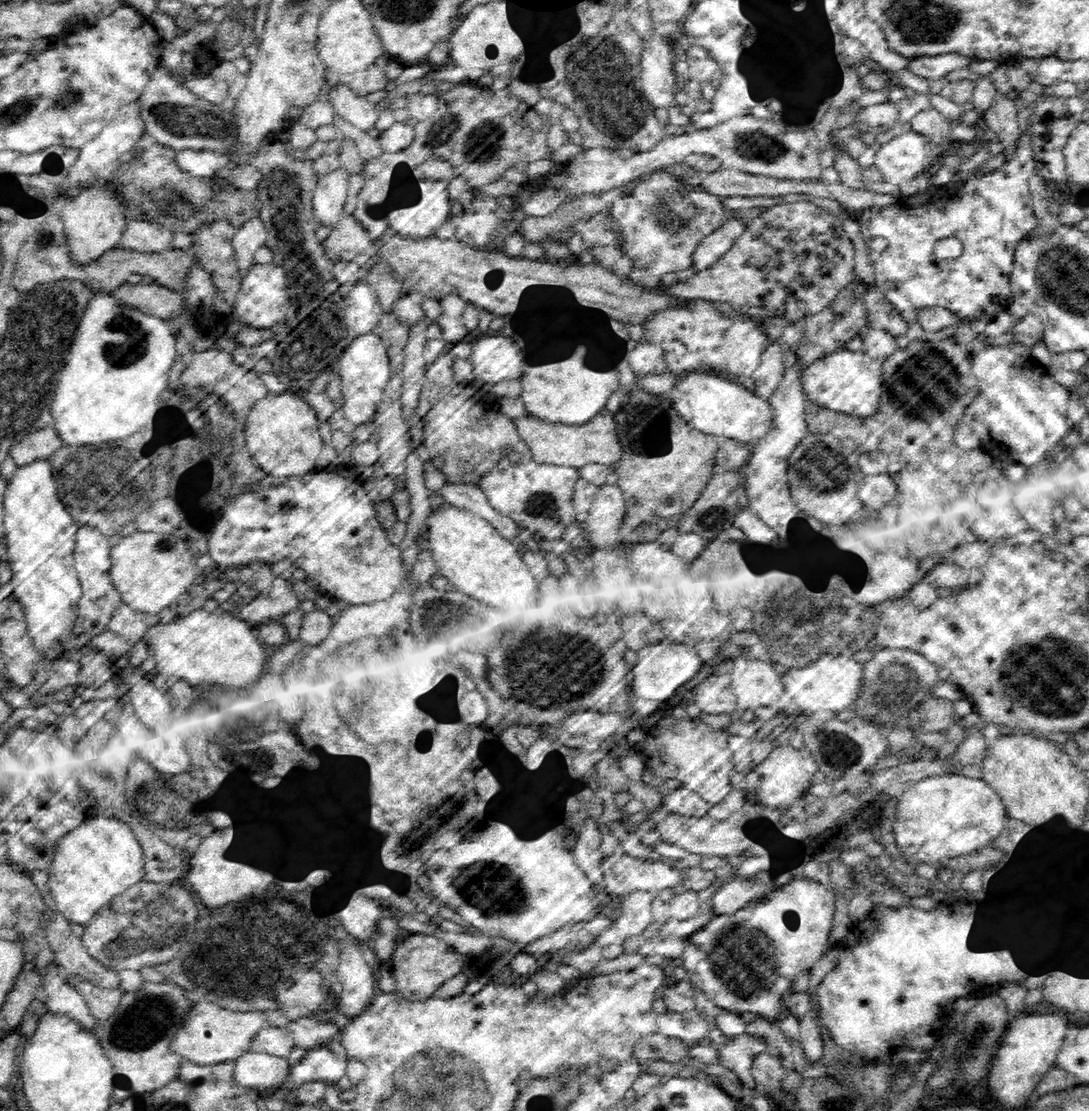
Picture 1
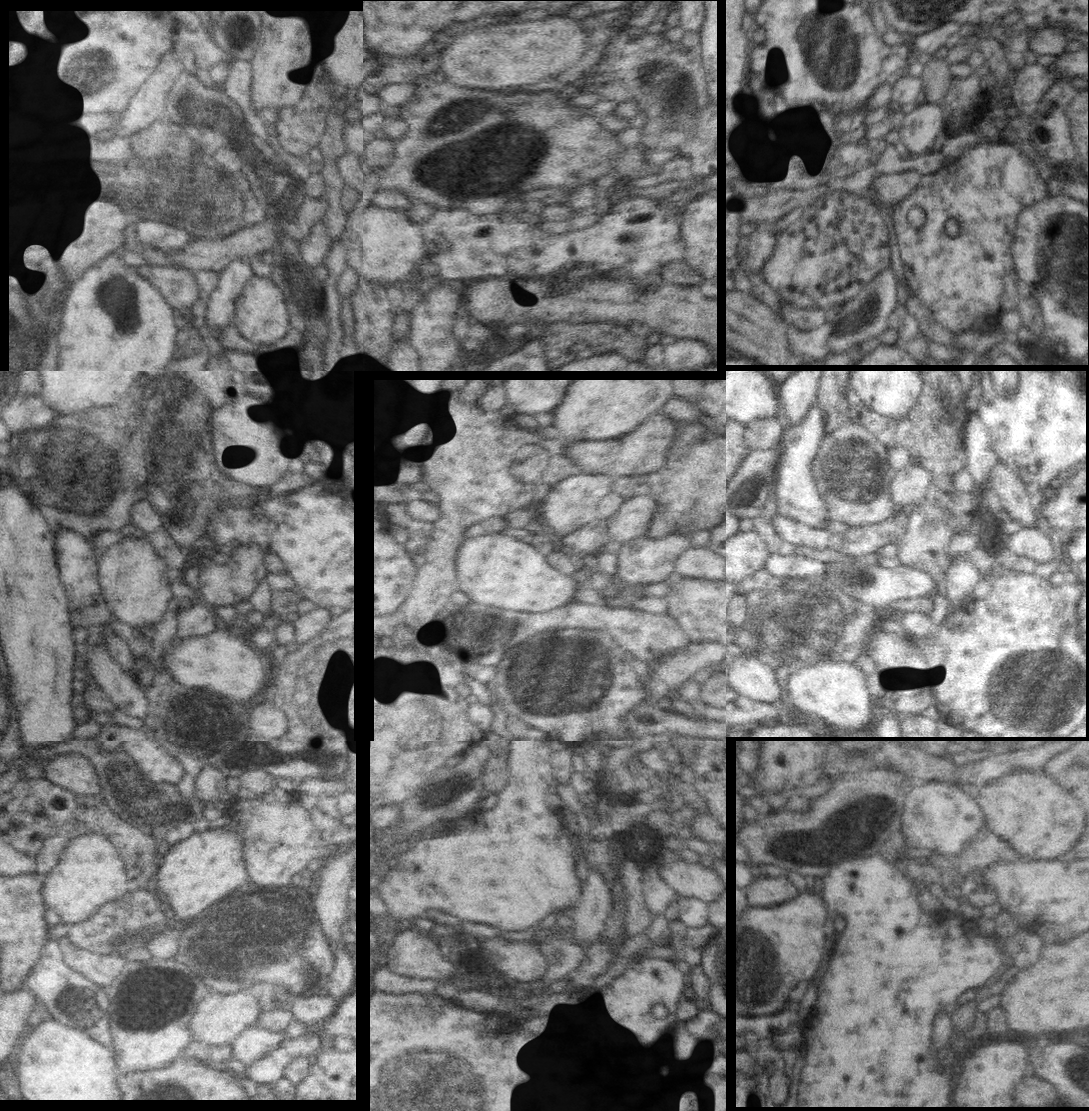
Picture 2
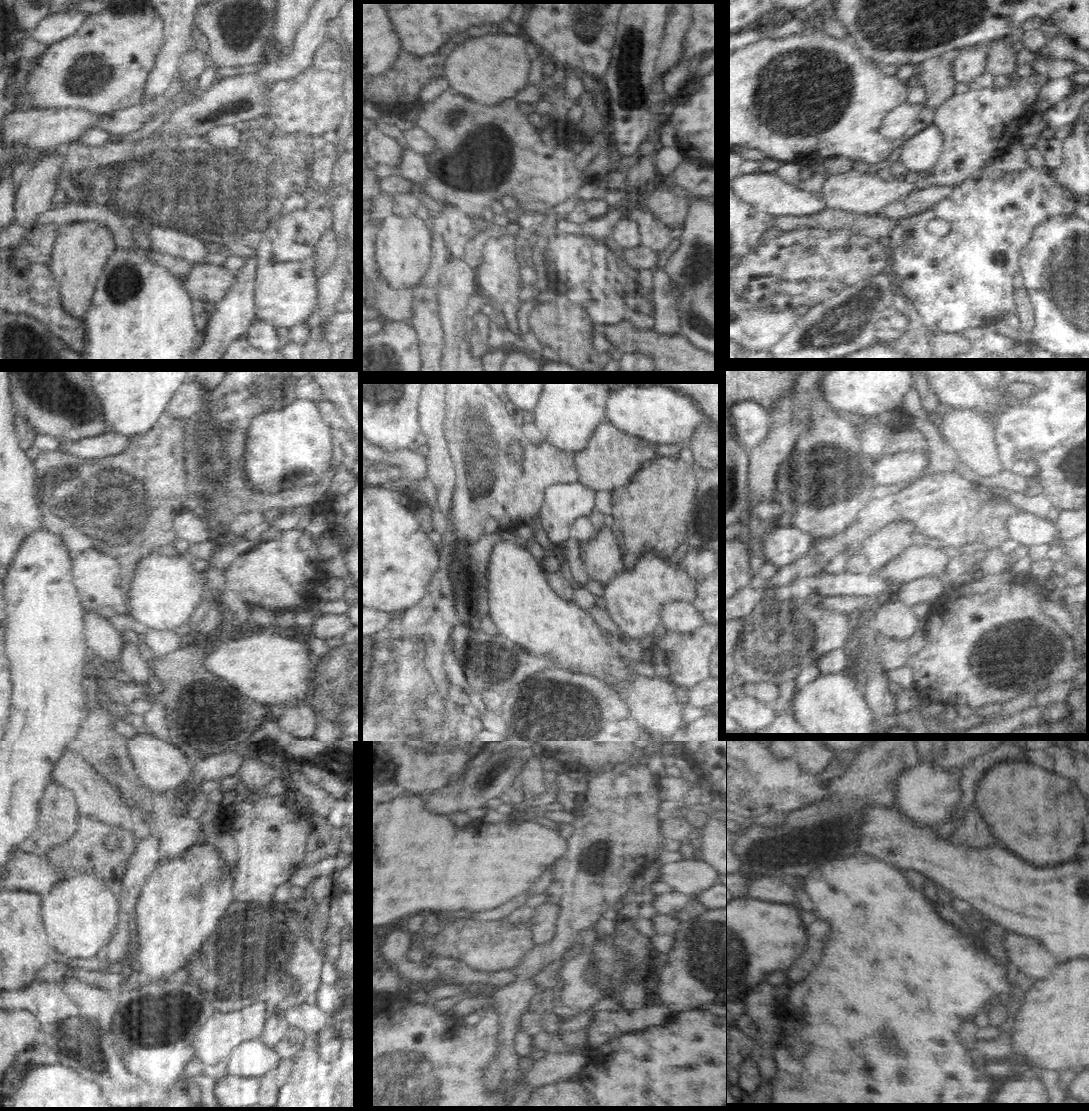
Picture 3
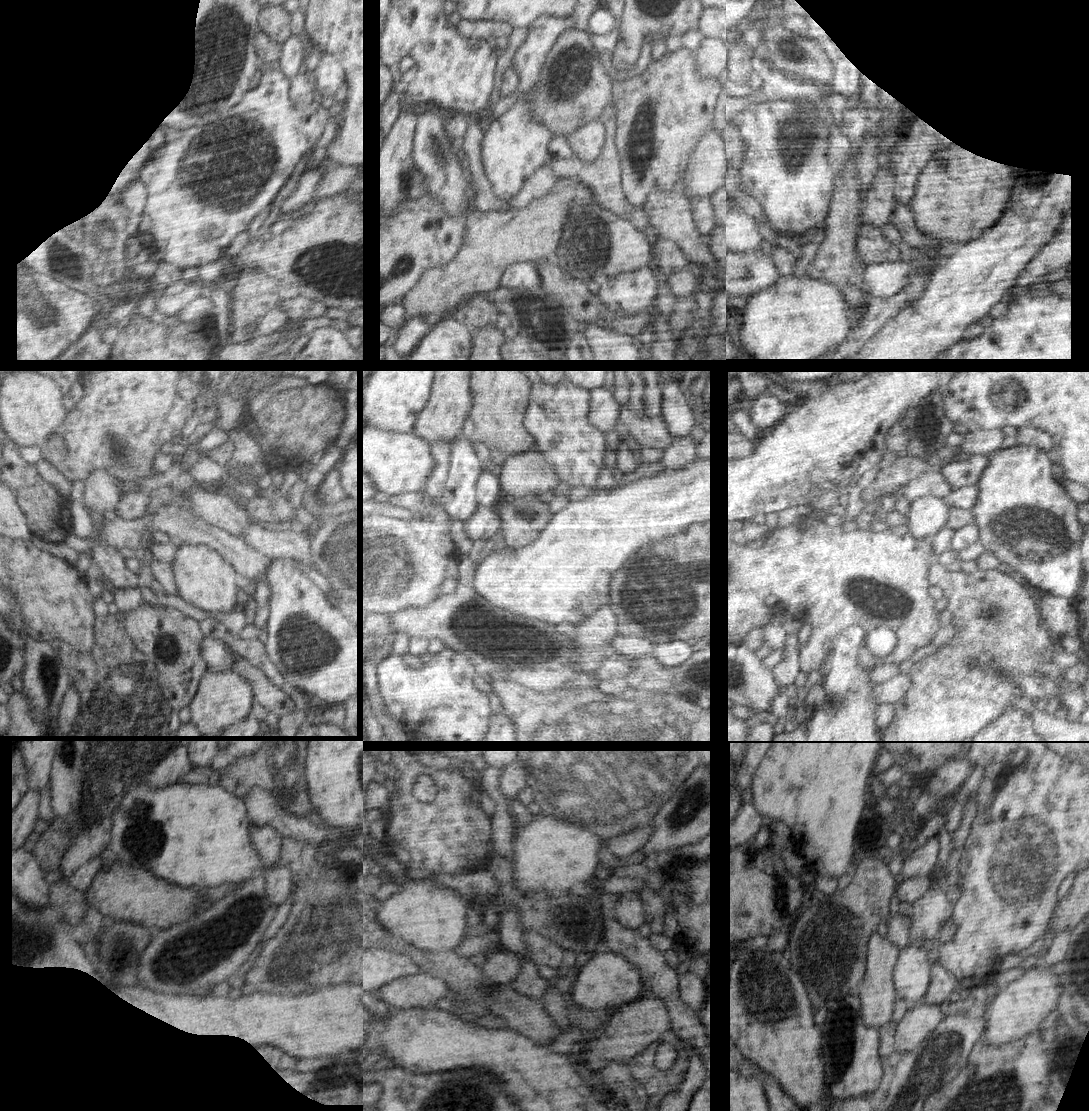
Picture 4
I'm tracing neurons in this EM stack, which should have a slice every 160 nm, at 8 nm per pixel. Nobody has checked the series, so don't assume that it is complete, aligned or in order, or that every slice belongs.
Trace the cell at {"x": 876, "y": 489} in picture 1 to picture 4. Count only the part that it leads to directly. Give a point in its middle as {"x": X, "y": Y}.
{"x": 589, "y": 142}

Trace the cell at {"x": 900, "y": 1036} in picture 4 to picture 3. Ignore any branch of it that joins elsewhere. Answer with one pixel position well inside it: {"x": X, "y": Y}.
{"x": 233, "y": 1092}

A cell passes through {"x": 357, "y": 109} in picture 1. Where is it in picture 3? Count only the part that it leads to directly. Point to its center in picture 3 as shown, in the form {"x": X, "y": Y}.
{"x": 383, "y": 149}

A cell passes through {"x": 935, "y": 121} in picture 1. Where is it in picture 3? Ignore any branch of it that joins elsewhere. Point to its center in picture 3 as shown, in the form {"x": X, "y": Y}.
{"x": 940, "y": 83}

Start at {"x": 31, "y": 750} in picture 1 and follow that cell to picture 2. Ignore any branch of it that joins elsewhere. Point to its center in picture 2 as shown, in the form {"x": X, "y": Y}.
{"x": 73, "y": 772}

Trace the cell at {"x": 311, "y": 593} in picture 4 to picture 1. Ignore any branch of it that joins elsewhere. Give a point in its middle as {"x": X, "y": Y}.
{"x": 364, "y": 367}

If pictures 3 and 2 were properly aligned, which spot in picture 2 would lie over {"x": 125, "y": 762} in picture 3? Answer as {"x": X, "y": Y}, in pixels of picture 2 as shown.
{"x": 129, "y": 766}

